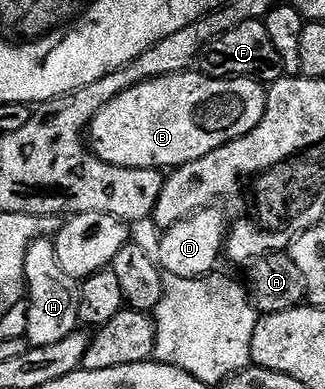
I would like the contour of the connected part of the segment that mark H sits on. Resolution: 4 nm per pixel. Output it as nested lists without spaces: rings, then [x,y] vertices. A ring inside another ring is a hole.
[[[52,237],[36,238],[27,248],[25,261],[25,284],[27,287],[27,332],[30,346],[59,344],[78,329],[81,317],[81,292],[78,279],[67,276],[59,265],[59,252],[55,252]]]

